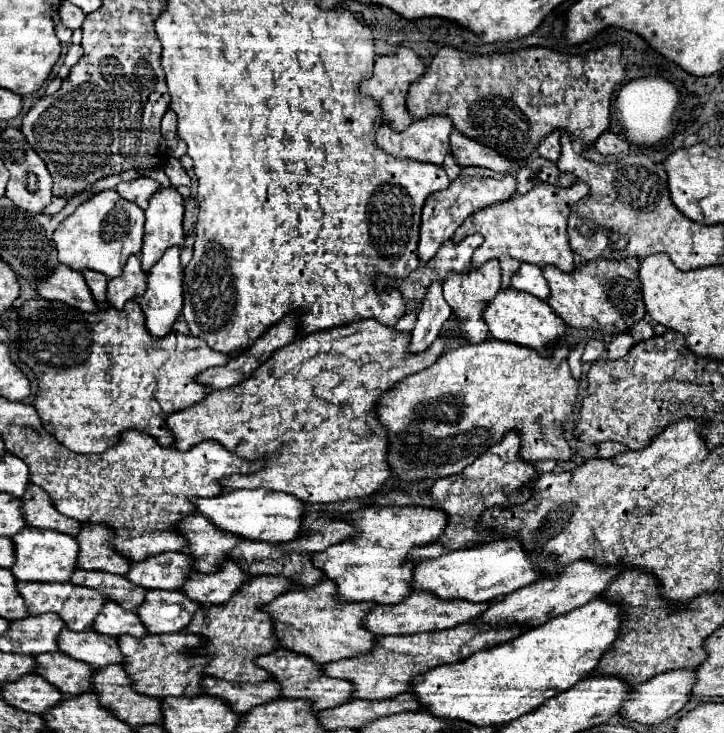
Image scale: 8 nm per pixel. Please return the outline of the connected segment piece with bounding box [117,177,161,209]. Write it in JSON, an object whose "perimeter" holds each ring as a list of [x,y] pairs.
{"perimeter":[[[139,177],[139,179],[135,179],[135,181],[121,183],[121,185],[117,187],[117,193],[119,193],[123,199],[127,199],[127,201],[131,201],[131,203],[137,203],[141,209],[145,209],[147,203],[149,203],[149,199],[151,199],[151,195],[157,193],[159,187],[161,187],[161,185],[159,185],[157,181],[153,181],[153,179],[149,179],[149,177]]]}

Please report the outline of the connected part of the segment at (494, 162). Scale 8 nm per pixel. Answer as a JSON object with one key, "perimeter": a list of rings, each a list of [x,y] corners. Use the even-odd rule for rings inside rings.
{"perimeter":[[[453,131],[449,141],[451,141],[451,153],[459,167],[487,167],[497,173],[511,171],[513,167],[517,167],[509,159],[495,155],[495,151],[491,151],[489,147],[483,147],[483,145],[475,143],[473,139],[459,135],[459,131]]]}

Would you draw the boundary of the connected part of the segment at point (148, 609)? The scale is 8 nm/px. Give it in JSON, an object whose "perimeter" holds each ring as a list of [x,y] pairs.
{"perimeter":[[[147,591],[137,615],[149,635],[179,633],[197,609],[199,605],[181,591]]]}

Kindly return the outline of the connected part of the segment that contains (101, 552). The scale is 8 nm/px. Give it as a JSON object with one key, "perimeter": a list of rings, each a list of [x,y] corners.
{"perimeter":[[[83,523],[81,531],[77,533],[79,553],[77,553],[77,567],[85,571],[107,571],[115,575],[123,575],[127,571],[129,561],[123,555],[115,555],[107,547],[107,527],[95,527],[91,523]]]}

